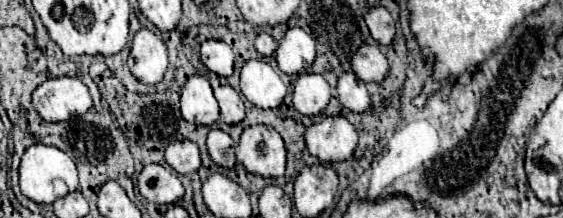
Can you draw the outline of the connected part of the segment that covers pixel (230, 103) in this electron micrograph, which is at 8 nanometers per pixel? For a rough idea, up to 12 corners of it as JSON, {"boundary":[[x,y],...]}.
{"boundary":[[214,83],[222,121],[244,119],[244,103],[230,85]]}

